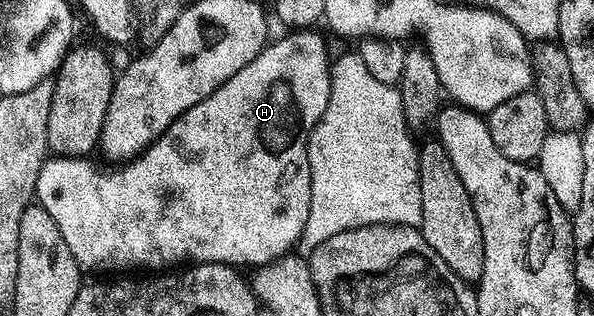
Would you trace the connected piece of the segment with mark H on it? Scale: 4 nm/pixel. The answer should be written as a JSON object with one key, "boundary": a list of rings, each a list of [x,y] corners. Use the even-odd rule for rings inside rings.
{"boundary":[[[312,29],[298,30],[296,32],[289,32],[284,38],[278,38],[270,41],[264,50],[259,52],[259,56],[255,56],[255,60],[251,60],[251,64],[247,64],[243,68],[239,68],[239,72],[235,72],[235,76],[231,76],[222,84],[215,92],[211,92],[211,96],[204,98],[199,104],[195,104],[190,110],[184,110],[180,116],[169,127],[165,129],[165,133],[160,134],[159,137],[150,144],[146,150],[141,151],[136,158],[132,159],[128,164],[121,164],[118,170],[113,170],[110,174],[101,174],[101,170],[97,166],[92,166],[89,163],[88,157],[84,158],[58,158],[56,156],[46,157],[43,168],[39,168],[39,180],[37,181],[37,192],[35,195],[36,201],[47,212],[47,216],[51,216],[51,220],[55,220],[55,225],[59,227],[59,232],[63,232],[63,240],[67,240],[67,248],[71,248],[71,256],[75,256],[78,266],[82,271],[89,272],[96,266],[157,266],[153,268],[165,268],[168,262],[185,262],[200,264],[202,262],[222,262],[225,266],[235,266],[238,268],[256,268],[258,266],[265,266],[268,262],[273,262],[274,259],[282,257],[294,249],[301,241],[301,233],[307,224],[307,212],[311,208],[311,168],[309,167],[309,135],[313,132],[313,127],[321,118],[323,112],[329,103],[329,72],[331,69],[331,61],[328,56],[326,47],[326,39],[320,38],[319,35],[313,34]]]}

